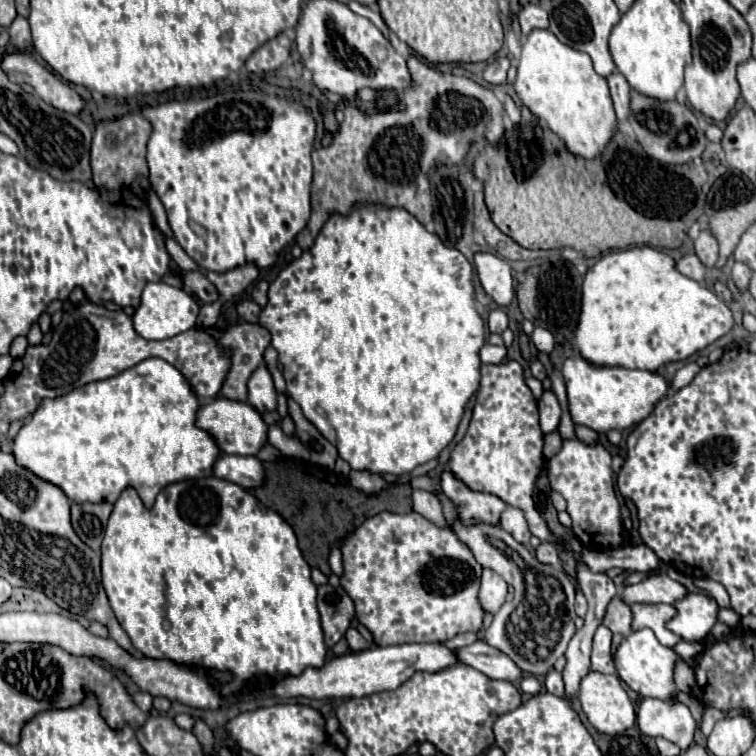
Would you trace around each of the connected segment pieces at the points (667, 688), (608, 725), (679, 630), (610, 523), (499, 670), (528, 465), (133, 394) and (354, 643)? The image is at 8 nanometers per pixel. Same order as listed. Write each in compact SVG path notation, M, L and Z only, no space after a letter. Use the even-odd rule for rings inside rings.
M650 629L632 631L628 637L620 641L620 645L614 651L614 665L620 679L636 693L644 697L656 697L656 699L674 699L678 691L672 679L676 659L678 659L676 653L670 647L664 647Z
M590 671L582 683L580 683L580 693L578 699L582 703L582 711L586 713L588 721L592 727L596 727L600 733L606 735L618 735L630 727L634 727L636 723L636 713L634 713L634 705L628 697L628 693L624 691L618 675L604 675L604 673L596 673Z
M688 593L684 599L676 601L674 607L676 615L666 623L666 629L670 629L686 641L704 639L716 623L718 605L712 597Z
M578 439L564 441L560 453L550 461L550 485L566 499L572 531L586 549L618 549L624 543L624 525L612 475L612 455L600 443L586 445ZM600 533L604 535L604 543L598 541L602 539Z
M476 641L468 647L456 649L456 653L464 665L470 665L470 667L482 671L490 679L504 679L504 681L512 681L512 683L522 679L522 669L508 655L490 647L484 641Z
M514 359L502 361L498 365L482 363L480 375L482 379L468 431L464 439L454 445L446 469L468 489L496 495L504 503L522 509L530 533L540 541L554 543L556 539L550 535L544 519L534 507L534 487L544 465L544 435L538 425L538 405L524 381L522 367Z
M150 357L116 377L82 385L56 399L44 399L14 437L12 455L20 467L60 487L72 503L116 503L126 487L134 487L150 509L166 485L212 475L212 463L220 449L206 431L194 425L198 407L198 399L182 373L168 361Z
M348 629L346 631L346 639L348 639L348 645L350 645L352 651L364 651L364 649L372 647L356 629Z

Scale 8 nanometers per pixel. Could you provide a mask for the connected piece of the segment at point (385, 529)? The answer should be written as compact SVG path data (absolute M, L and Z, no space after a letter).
M412 511L406 515L396 515L396 513L378 513L370 519L366 519L344 543L342 543L342 563L344 563L344 573L340 577L340 585L346 589L346 593L350 595L350 599L354 601L356 607L356 619L372 633L374 643L376 645L398 645L398 643L430 643L430 641L448 641L460 633L468 633L468 631L480 631L482 629L482 619L484 619L484 609L480 605L478 599L478 591L480 591L480 573L482 567L480 563L474 559L472 551L468 549L466 543L462 543L456 533L450 527L438 527L432 521L424 519L420 513Z

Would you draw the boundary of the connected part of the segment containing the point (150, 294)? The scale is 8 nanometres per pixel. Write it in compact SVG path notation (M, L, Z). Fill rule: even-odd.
M146 283L142 291L142 303L134 313L134 329L144 337L144 339L170 339L176 337L196 325L198 317L198 303L186 293L184 289L166 285L166 283Z

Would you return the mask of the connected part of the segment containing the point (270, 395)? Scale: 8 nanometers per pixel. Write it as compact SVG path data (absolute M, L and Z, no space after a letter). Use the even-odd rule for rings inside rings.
M264 365L258 367L258 371L254 371L254 375L248 381L248 401L260 411L276 411L276 389L272 383L272 375L268 373L268 369Z

